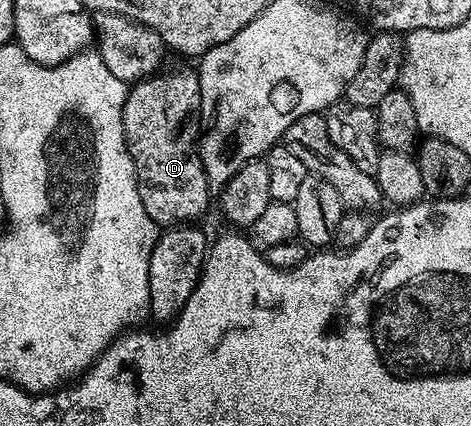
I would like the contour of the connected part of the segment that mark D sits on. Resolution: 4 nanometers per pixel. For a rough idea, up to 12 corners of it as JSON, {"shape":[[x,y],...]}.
{"shape":[[199,73],[130,85],[123,133],[145,214],[198,221]]}

